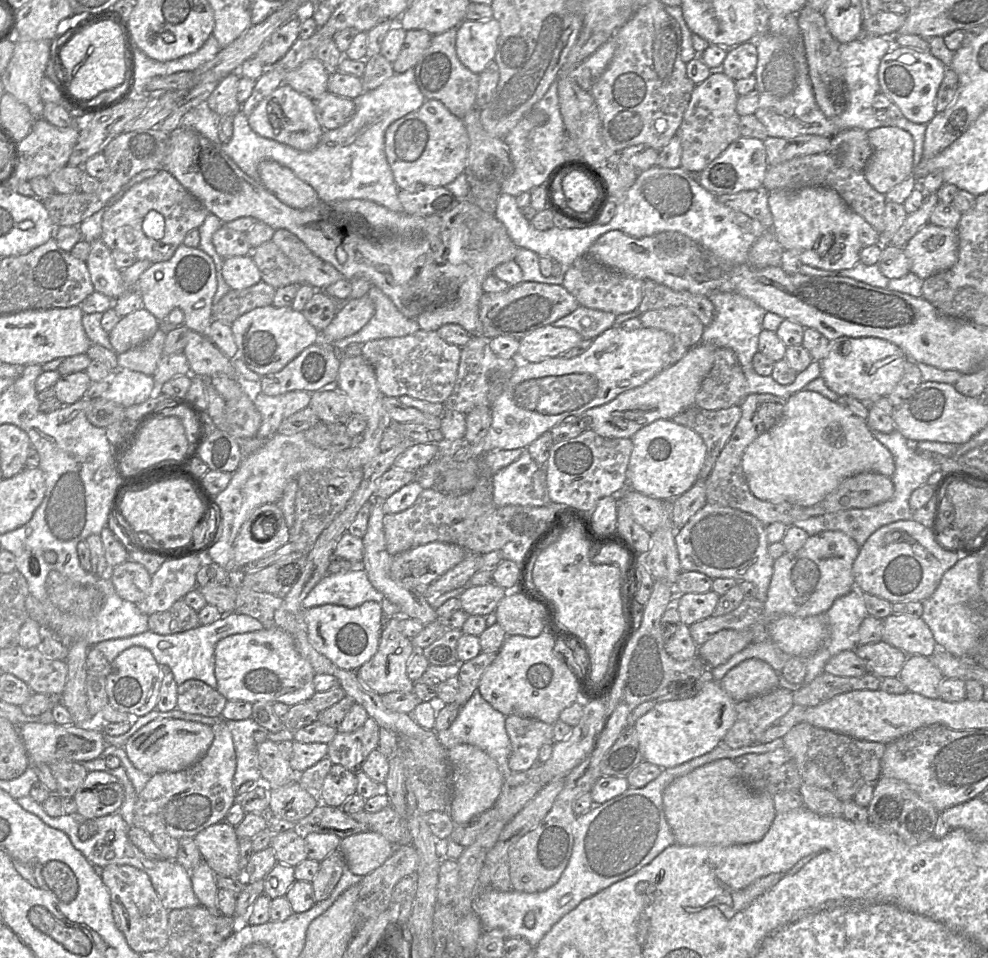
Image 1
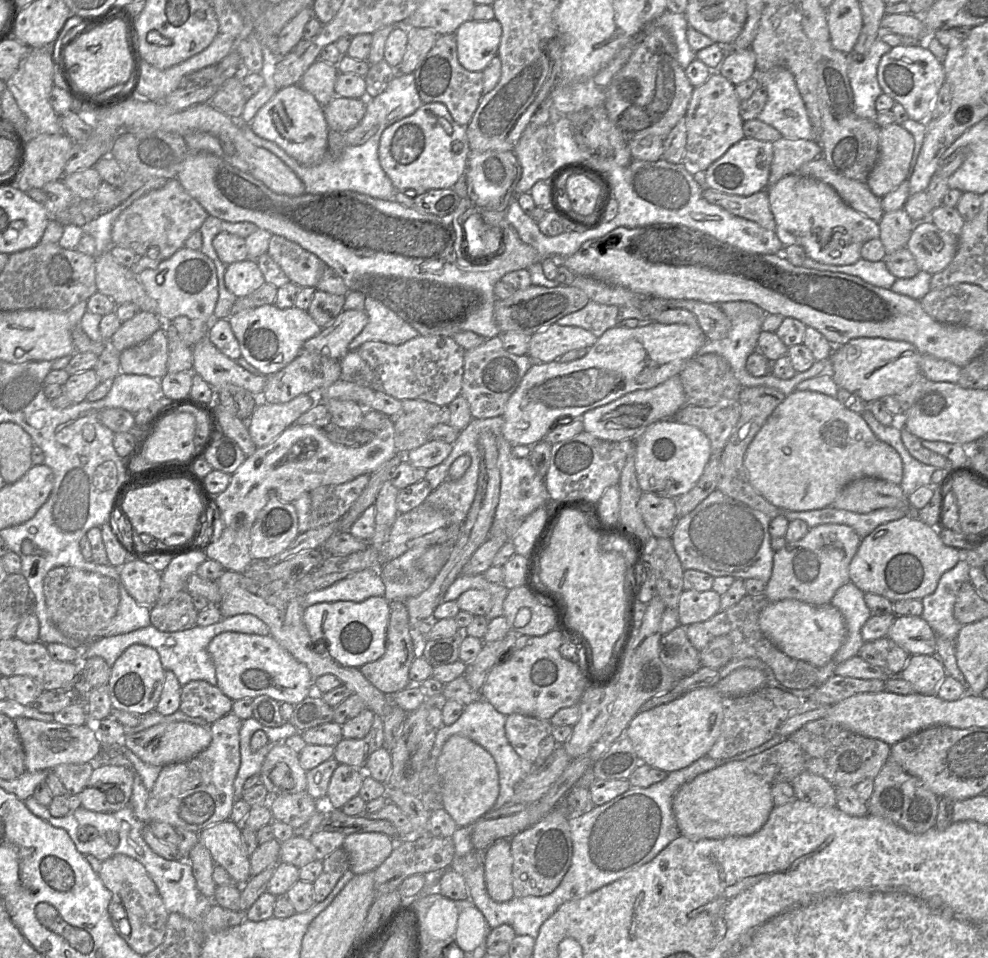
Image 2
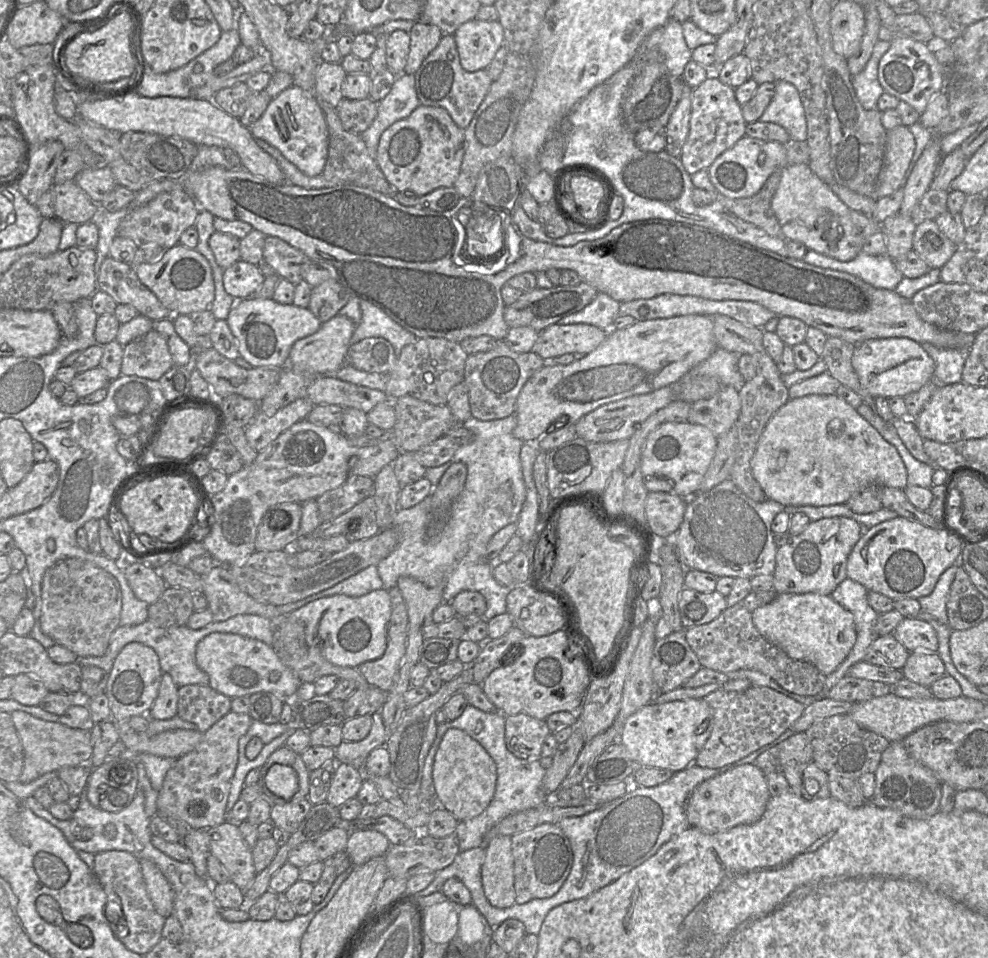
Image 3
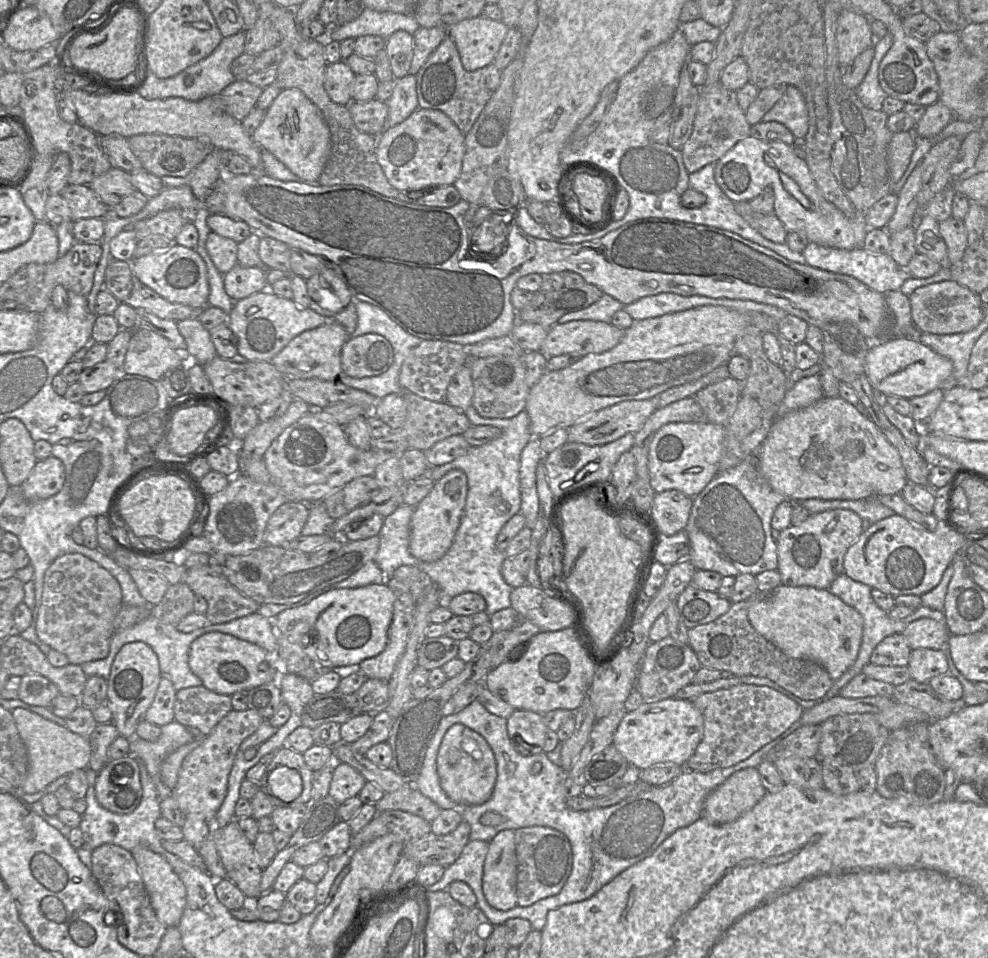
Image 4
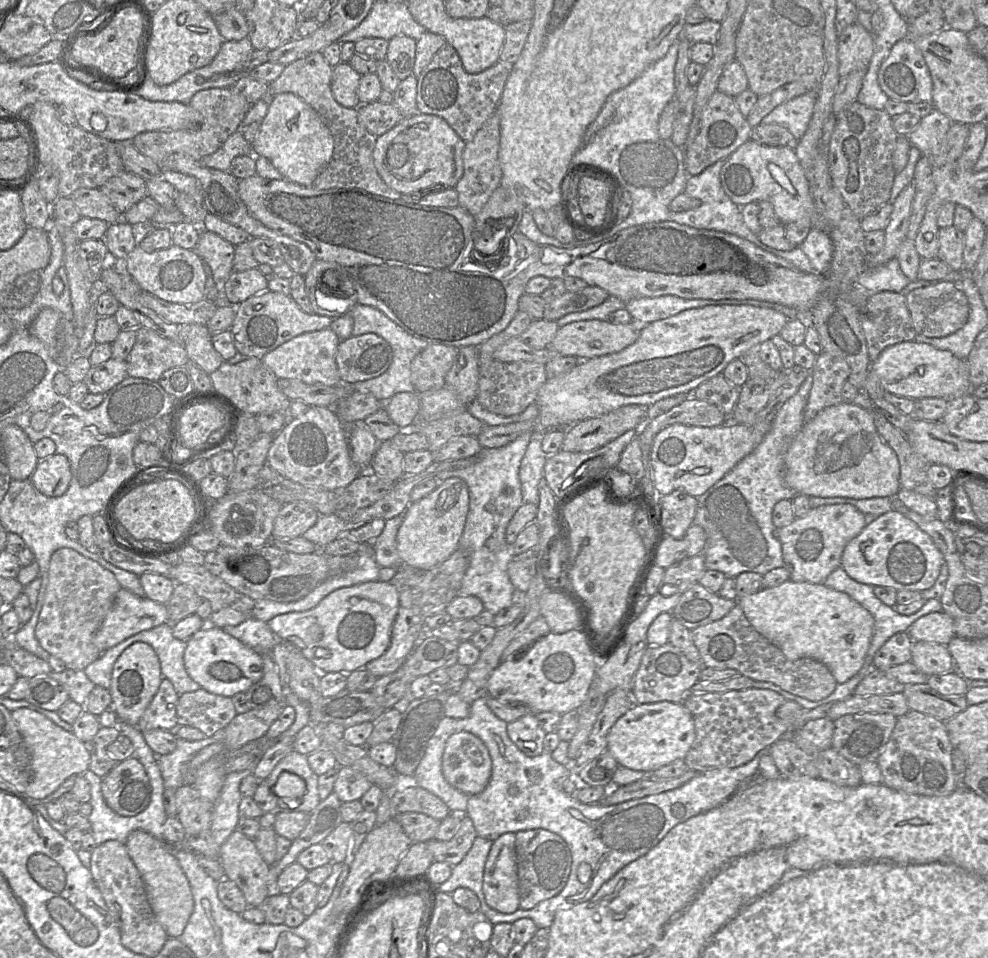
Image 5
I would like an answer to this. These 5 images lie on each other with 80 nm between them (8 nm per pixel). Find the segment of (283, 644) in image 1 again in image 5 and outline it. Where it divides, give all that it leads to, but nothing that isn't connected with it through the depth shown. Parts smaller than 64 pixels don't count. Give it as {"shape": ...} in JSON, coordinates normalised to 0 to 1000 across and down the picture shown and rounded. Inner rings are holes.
{"shape":[[[220,653],[197,660],[189,668],[185,689],[194,710],[209,721],[228,728],[249,722],[266,706],[264,683]]]}

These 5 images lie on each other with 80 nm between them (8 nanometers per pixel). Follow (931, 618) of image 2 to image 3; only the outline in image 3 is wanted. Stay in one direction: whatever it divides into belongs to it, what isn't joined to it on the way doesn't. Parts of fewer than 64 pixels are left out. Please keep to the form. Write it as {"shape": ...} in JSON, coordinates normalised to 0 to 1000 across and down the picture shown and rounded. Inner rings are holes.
{"shape":[[[970,588],[962,591],[950,602],[944,618],[939,622],[928,625],[933,639],[943,642],[955,651],[960,651],[957,630],[969,594]]]}

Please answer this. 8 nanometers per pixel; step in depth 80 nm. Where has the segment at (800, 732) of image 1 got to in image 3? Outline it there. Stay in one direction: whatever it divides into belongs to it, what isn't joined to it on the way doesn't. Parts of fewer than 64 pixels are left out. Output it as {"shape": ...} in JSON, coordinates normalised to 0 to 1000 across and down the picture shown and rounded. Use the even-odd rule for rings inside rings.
{"shape":[[[859,745],[834,749],[818,760],[817,766],[823,781],[823,795],[838,810],[851,810],[867,814],[876,807],[886,807],[894,785],[901,775],[870,757]]]}

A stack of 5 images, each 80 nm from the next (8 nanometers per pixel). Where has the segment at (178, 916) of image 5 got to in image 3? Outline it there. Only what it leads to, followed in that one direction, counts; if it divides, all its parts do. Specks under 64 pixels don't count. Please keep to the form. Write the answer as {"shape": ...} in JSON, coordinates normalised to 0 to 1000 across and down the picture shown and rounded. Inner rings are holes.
{"shape":[[[141,899],[148,929],[157,950],[166,958],[171,957],[174,955],[176,939],[176,931],[171,921],[155,900]]]}

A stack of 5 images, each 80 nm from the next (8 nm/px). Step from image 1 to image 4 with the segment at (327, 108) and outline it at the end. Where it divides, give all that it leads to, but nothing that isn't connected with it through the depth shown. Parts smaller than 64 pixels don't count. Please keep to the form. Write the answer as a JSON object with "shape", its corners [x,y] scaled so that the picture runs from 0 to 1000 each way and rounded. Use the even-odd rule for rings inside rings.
{"shape":[[[376,103],[370,106],[356,105],[352,110],[360,134],[370,140],[384,142],[390,136],[393,121],[391,106]]]}

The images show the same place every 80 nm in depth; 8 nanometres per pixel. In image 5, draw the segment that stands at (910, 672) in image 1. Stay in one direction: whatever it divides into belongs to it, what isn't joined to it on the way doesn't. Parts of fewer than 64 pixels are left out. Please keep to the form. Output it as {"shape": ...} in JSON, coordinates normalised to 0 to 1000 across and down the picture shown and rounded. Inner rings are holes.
{"shape":[[[925,669],[922,684],[922,691],[938,707],[954,704],[964,698],[964,685],[959,673]]]}

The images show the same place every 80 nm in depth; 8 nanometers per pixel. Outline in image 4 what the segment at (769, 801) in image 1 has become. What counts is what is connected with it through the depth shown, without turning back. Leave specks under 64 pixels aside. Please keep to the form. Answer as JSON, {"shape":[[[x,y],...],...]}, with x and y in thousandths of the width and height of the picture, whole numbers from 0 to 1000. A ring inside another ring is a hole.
{"shape":[[[751,803],[718,829],[711,854],[723,861],[742,858],[761,844],[775,828],[767,803]]]}

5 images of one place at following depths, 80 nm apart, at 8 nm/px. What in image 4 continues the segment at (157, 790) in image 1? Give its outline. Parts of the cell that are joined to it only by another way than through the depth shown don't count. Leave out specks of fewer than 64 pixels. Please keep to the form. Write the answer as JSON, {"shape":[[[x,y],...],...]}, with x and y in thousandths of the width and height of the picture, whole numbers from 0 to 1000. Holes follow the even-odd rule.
{"shape":[[[235,740],[214,764],[202,771],[202,777],[185,792],[180,814],[174,823],[173,831],[178,835],[186,851],[198,851],[207,857],[216,858],[220,847],[228,834],[231,811],[244,776],[255,767],[267,753],[259,742]]]}

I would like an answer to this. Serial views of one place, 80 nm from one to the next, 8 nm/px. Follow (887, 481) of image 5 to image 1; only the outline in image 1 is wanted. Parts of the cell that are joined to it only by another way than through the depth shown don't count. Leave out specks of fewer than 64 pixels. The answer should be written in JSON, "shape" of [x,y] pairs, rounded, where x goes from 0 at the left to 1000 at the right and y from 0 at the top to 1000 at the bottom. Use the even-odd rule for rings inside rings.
{"shape":[[[818,407],[797,416],[787,441],[755,468],[751,487],[757,507],[767,521],[813,529],[832,523],[858,498],[873,493],[902,498],[906,492],[903,474],[883,454],[877,438]]]}

